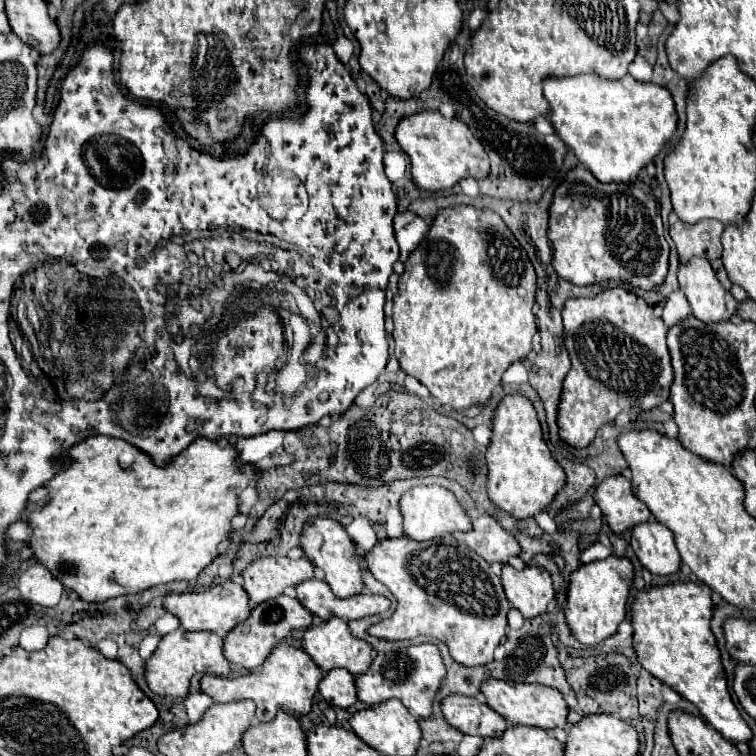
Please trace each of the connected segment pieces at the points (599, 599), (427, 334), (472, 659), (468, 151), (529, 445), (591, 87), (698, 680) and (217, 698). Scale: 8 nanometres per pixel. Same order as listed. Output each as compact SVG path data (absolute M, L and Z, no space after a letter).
M614 554L604 560L582 564L576 572L572 572L568 588L568 604L566 604L566 622L582 644L594 646L600 644L604 638L616 634L618 624L626 618L626 606L632 582L634 582L632 562L624 556L614 556Z
M458 206L458 208L444 208L436 214L432 226L430 226L430 234L428 238L410 254L410 258L406 260L406 268L404 274L400 276L398 282L398 294L394 298L394 342L396 342L396 358L402 366L402 370L410 376L414 376L416 380L420 380L432 394L432 398L442 404L448 406L452 410L468 410L474 406L486 406L492 390L500 384L502 374L506 372L506 368L514 362L520 362L524 358L528 358L528 354L532 352L532 338L538 332L536 326L536 318L532 314L532 306L534 306L534 296L536 296L536 272L534 266L526 254L526 250L520 246L520 242L514 238L514 234L508 230L508 226L502 222L502 218L498 218L494 212L490 210L476 210L472 206Z
M448 536L428 542L410 538L382 540L366 552L364 558L374 578L386 584L398 600L396 612L370 628L372 636L386 640L408 640L416 636L438 638L450 648L454 660L464 666L482 666L494 660L494 648L506 634L510 602L500 576L490 570L490 564L482 560L482 556Z
M438 110L402 118L402 122L396 126L396 140L410 156L414 184L426 192L450 190L464 178L482 180L490 176L490 162L480 140L476 140L470 128L466 128L466 124L462 124L458 118L448 120Z
M510 394L498 404L486 460L490 500L518 520L534 518L544 512L554 502L556 494L566 486L566 474L552 458L552 452L544 442L536 410L532 402L520 394Z
M594 74L572 78L548 78L544 82L544 96L552 108L552 122L556 134L574 150L576 158L602 182L634 182L650 162L660 154L666 142L676 134L678 114L670 90L650 82L638 82L632 76L624 80L606 80Z
M676 582L640 592L632 606L634 650L642 668L692 702L706 722L726 740L748 744L752 740L752 730L732 702L722 656L710 630L712 610L714 604L710 600L710 588L702 584Z
M278 644L274 652L266 658L266 662L256 668L248 676L240 678L222 678L214 674L206 674L200 684L202 692L212 696L214 702L236 702L236 700L254 700L256 702L256 718L260 722L270 722L278 710L288 714L304 716L310 712L312 696L318 692L318 682L324 678L320 666L302 650L288 644Z

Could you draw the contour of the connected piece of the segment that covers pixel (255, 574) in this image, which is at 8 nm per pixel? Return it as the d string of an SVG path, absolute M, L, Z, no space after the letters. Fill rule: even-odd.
M286 556L256 558L244 572L244 588L252 604L276 598L284 594L288 586L298 586L304 580L314 578L316 566L308 558L292 560Z

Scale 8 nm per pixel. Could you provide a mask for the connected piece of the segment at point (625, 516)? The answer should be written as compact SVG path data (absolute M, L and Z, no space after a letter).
M624 476L606 478L596 488L594 500L600 506L608 526L616 534L632 530L636 524L642 524L652 518L652 512L644 502L634 496L630 480Z

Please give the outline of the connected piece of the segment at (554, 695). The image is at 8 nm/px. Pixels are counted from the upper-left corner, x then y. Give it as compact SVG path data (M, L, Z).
M486 680L482 684L482 694L488 698L488 706L502 714L508 724L526 724L538 726L544 730L566 728L568 726L568 704L560 690L544 684L516 684L504 680Z

